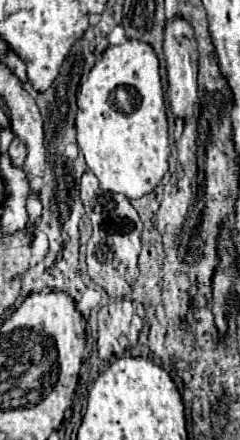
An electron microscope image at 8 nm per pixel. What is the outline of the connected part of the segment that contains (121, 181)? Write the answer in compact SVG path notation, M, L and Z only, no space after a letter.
M127 40L121 46L109 46L91 68L89 80L77 96L77 106L79 112L76 114L75 127L78 148L85 154L87 168L99 178L101 188L125 194L127 198L141 198L153 192L169 170L167 114L155 50L141 40Z

